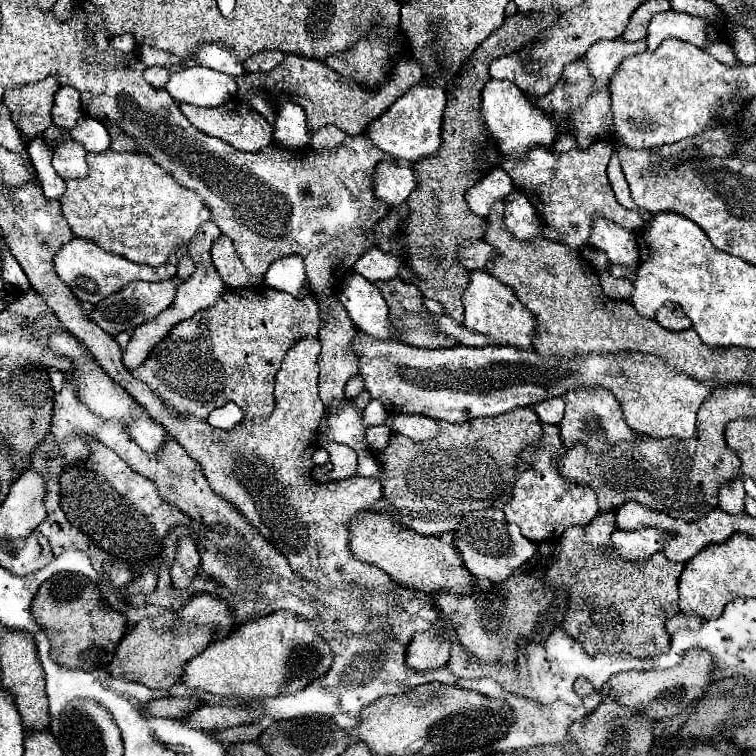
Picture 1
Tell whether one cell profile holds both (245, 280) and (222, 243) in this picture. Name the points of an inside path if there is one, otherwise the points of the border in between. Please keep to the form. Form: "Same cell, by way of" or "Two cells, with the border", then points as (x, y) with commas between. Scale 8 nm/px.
Same cell, by way of (239, 268)

